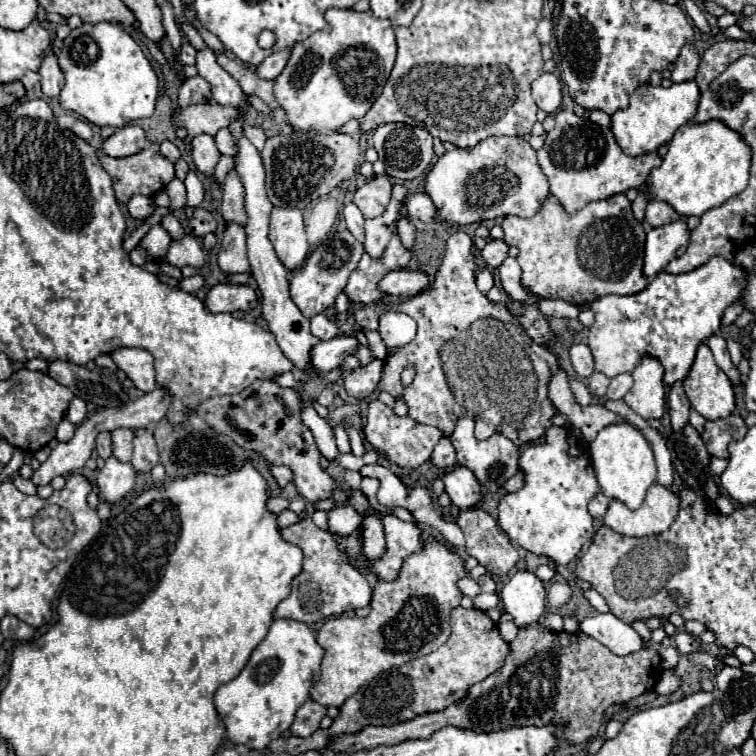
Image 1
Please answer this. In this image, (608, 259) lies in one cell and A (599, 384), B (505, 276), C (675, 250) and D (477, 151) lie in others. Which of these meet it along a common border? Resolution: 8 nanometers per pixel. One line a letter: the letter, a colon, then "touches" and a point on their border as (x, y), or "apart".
A: apart
B: touches (521, 280)
C: touches (643, 257)
D: touches (527, 216)

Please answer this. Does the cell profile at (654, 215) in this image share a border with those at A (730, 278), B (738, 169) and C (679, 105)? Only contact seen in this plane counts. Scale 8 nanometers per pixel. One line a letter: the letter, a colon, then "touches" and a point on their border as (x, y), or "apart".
A: apart
B: touches (669, 205)
C: apart

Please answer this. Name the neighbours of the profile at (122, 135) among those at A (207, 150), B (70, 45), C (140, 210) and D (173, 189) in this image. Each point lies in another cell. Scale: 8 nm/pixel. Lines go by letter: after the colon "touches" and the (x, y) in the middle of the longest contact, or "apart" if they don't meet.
A: apart
B: touches (123, 126)
C: apart
D: apart

